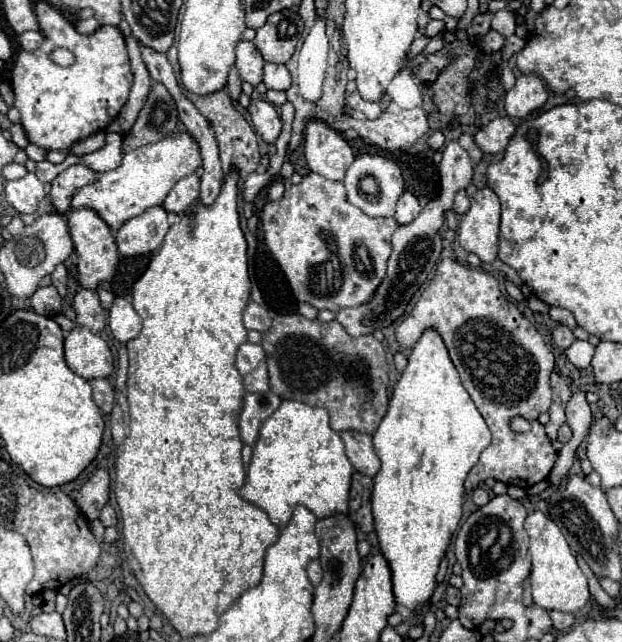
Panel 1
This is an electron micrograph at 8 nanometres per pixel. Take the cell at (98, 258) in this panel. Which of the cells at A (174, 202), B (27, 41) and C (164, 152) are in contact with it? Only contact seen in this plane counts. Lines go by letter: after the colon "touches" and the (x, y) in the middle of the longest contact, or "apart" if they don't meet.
A: apart
B: apart
C: touches (98, 215)

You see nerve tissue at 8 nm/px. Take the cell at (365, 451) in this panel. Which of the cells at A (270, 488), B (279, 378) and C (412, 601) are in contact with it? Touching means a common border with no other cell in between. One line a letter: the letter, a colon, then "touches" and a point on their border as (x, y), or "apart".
A: touches (345, 452)
B: touches (356, 431)
C: touches (376, 455)

